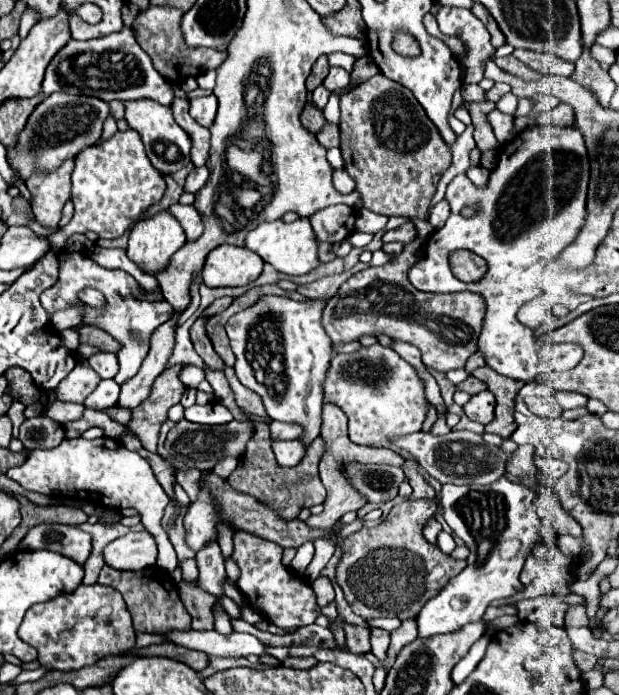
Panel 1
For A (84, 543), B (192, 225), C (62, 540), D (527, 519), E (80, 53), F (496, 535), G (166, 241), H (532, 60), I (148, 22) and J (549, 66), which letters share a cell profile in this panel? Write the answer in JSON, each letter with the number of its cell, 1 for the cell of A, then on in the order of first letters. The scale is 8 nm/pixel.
{"A":1,"B":2,"C":1,"D":3,"E":4,"F":3,"G":5,"H":6,"I":7,"J":6}

